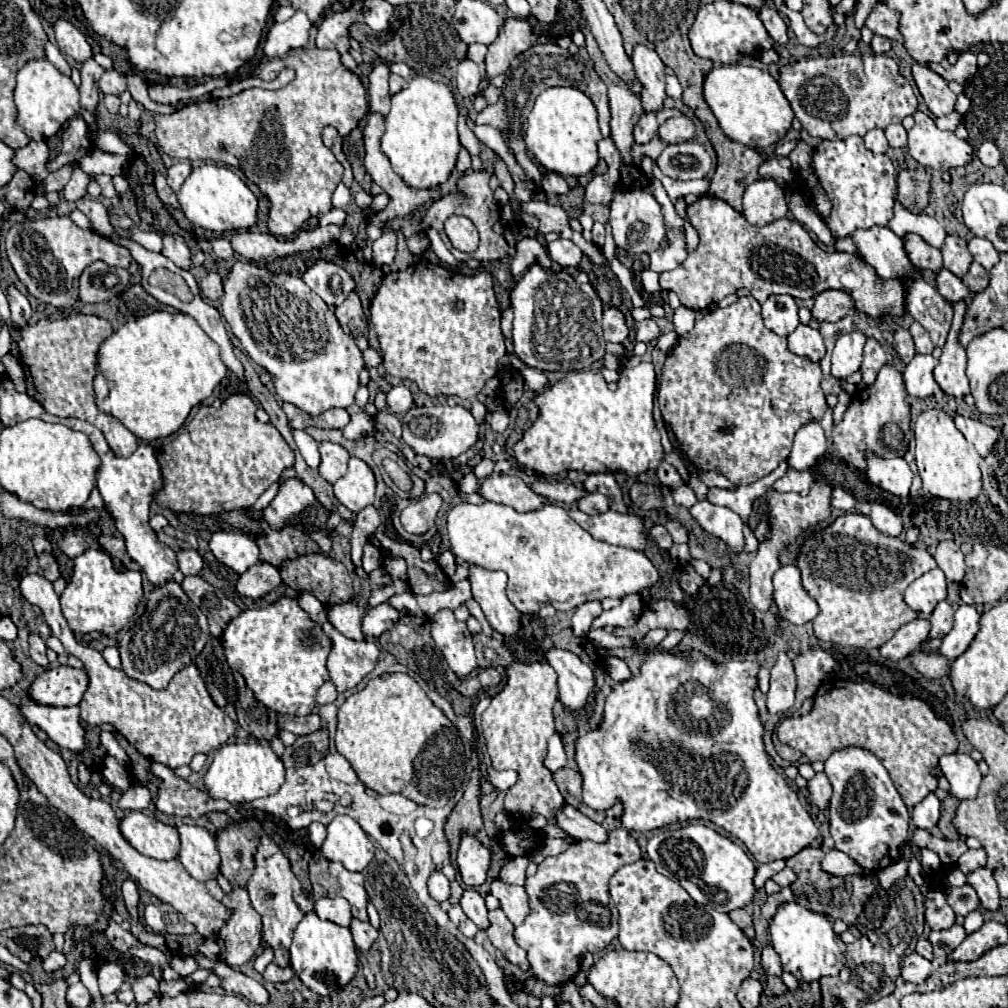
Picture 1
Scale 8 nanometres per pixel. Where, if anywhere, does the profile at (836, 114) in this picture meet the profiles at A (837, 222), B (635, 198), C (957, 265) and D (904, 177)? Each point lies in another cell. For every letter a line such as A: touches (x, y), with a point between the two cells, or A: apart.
A: touches (842, 138)
B: apart
C: apart
D: apart

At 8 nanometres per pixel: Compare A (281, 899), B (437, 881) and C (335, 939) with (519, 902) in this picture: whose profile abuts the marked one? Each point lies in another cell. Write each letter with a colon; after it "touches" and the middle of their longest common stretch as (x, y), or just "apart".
A: apart
B: apart
C: apart

